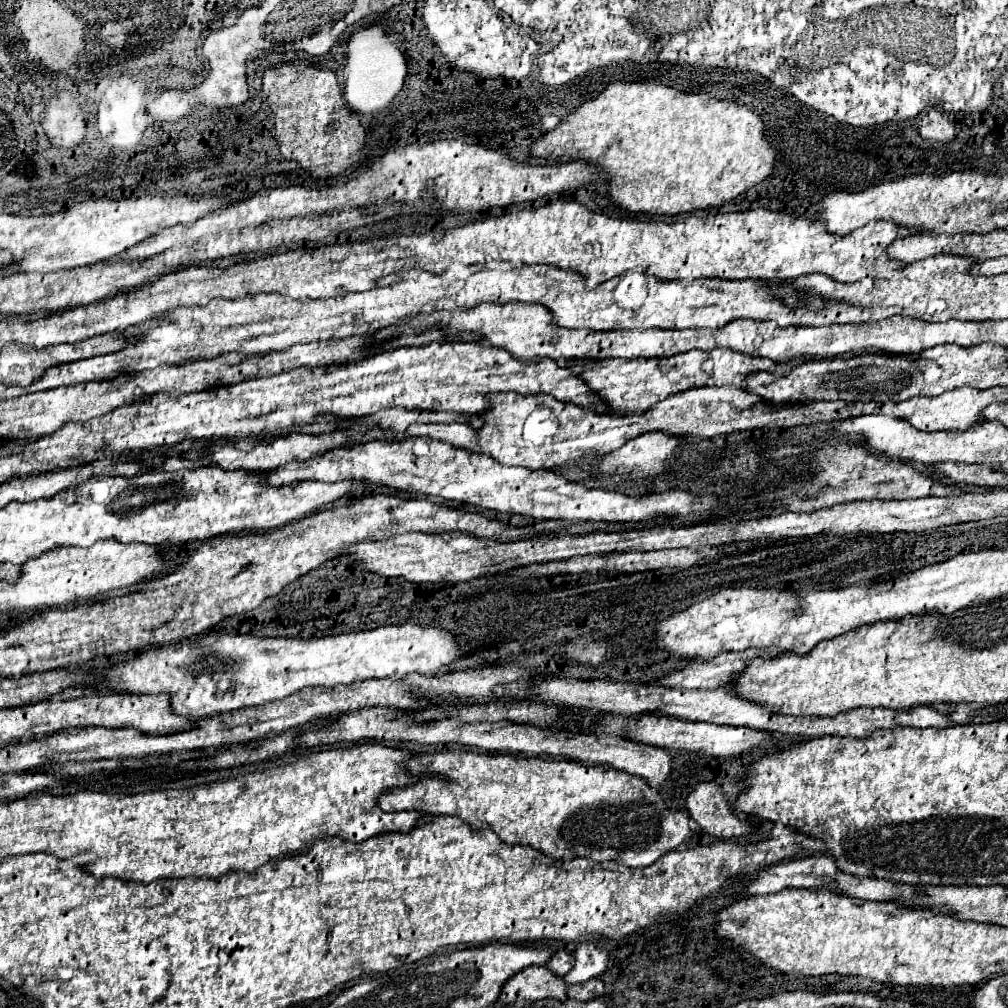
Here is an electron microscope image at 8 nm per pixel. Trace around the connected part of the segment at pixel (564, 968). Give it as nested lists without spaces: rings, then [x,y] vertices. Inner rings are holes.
[[[558,950],[552,954],[550,962],[546,964],[556,976],[564,976],[568,972],[568,968],[572,968],[572,954],[564,952],[564,950]]]

